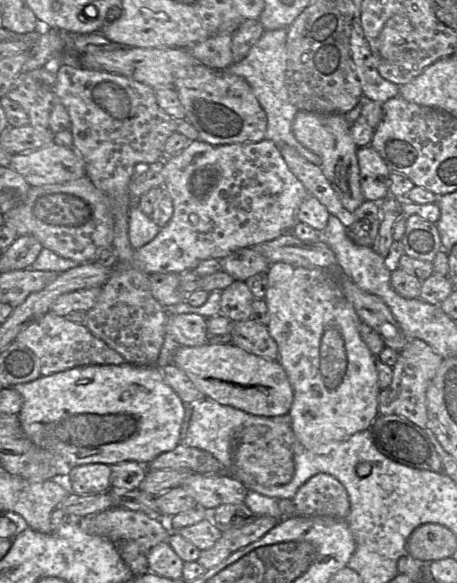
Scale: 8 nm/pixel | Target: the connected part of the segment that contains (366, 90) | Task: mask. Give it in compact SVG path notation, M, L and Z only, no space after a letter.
M361 20L354 22L351 32L351 56L364 97L385 103L399 96L399 85L384 79L377 70L377 60L364 36Z

